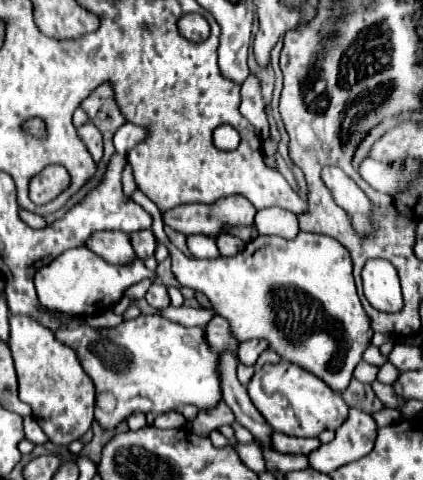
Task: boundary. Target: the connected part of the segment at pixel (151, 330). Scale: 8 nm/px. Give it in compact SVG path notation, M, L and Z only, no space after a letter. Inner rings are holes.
M141 315L111 329L95 329L87 323L73 329L59 329L55 339L77 353L85 373L93 379L97 391L95 419L103 429L115 427L135 411L153 411L157 415L173 411L179 405L207 409L215 401L221 401L215 371L217 355L203 341L203 329L191 329L165 317Z

